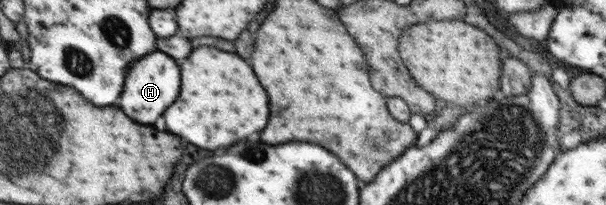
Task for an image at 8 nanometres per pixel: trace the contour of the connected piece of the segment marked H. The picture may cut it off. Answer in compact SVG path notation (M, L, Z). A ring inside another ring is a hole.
M154 51L154 54L140 58L129 70L120 96L120 108L140 124L154 124L180 94L180 68L166 54Z

